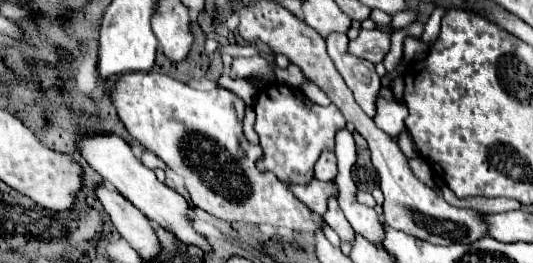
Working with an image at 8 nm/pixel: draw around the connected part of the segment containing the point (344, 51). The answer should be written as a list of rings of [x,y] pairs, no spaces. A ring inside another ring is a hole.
[[[330,35],[326,39],[328,55],[334,61],[338,73],[346,81],[348,89],[354,93],[356,103],[362,111],[370,117],[376,115],[376,91],[380,89],[380,77],[374,69],[374,63],[368,59],[360,59],[348,51],[348,37],[346,35]]]

